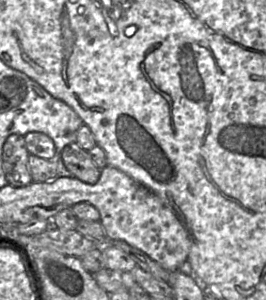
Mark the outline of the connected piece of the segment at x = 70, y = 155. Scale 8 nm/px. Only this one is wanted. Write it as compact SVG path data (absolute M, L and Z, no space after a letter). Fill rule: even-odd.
M76 142L64 147L61 159L71 176L80 181L94 184L100 179L101 170L94 164L89 153Z

